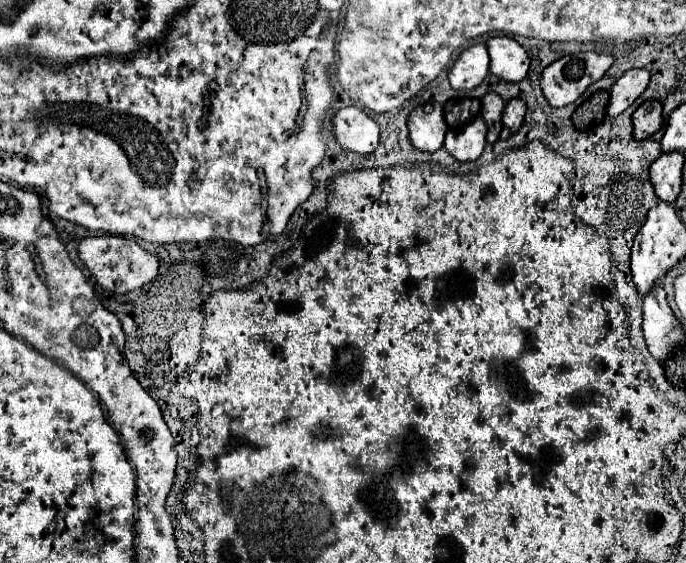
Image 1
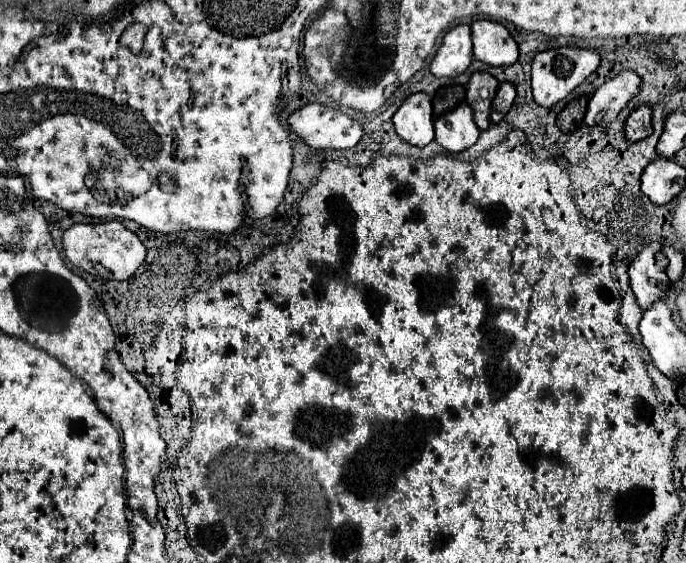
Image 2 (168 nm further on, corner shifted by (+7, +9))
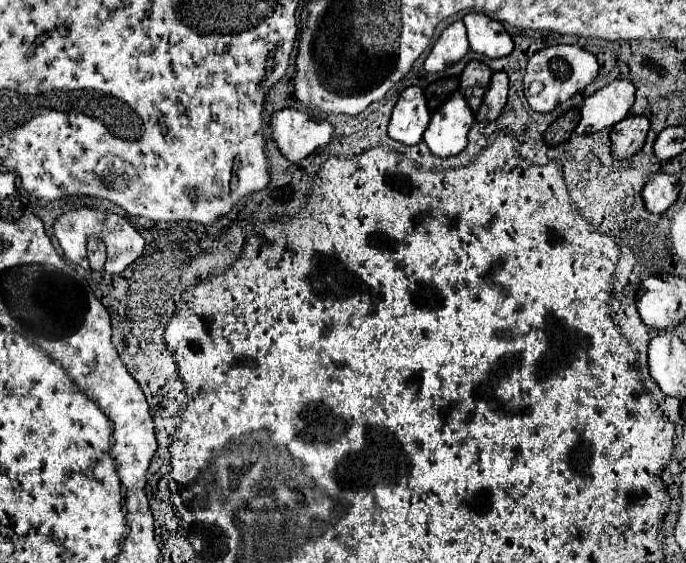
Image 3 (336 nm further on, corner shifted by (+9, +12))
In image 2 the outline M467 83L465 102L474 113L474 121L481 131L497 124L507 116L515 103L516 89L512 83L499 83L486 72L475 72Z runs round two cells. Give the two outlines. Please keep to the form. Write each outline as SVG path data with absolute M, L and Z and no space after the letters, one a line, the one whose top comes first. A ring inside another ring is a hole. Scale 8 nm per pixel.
M475 72L467 83L465 102L474 113L474 121L481 131L491 127L490 115L492 101L498 92L499 81L486 72Z
M505 83L499 84L498 92L492 101L490 121L491 124L497 124L502 121L504 116L507 116L508 111L515 103L517 96L514 84Z

